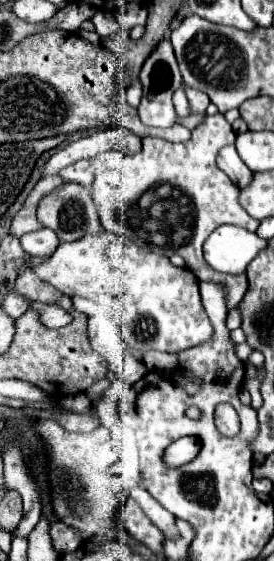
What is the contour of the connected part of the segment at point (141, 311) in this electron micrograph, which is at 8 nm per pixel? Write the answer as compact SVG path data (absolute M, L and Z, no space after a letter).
M110 232L60 244L50 258L32 264L30 268L38 278L66 296L114 296L120 304L124 344L130 350L136 350L138 356L150 350L176 354L202 344L212 336L208 316L200 302L198 278L188 268L174 266L166 256L144 252L134 242Z

